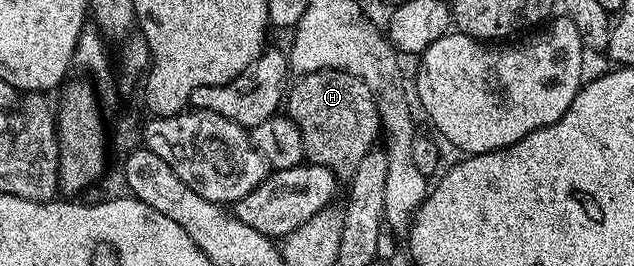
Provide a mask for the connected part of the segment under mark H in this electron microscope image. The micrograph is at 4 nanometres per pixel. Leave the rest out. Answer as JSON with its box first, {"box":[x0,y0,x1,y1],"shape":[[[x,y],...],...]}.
{"box":[284,71,380,176],"shape":[[[318,71],[299,77],[294,83],[284,106],[290,109],[288,117],[300,128],[306,158],[315,166],[327,166],[336,176],[353,175],[380,138],[377,98],[359,78],[344,71]]]}

